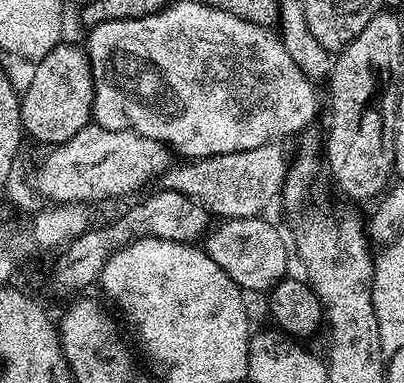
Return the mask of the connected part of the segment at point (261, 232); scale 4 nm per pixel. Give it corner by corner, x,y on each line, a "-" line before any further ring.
265,217
227,219
218,224
218,227
216,224
204,236
203,250
207,253
207,257
211,257
211,261
215,261
215,265
219,265
219,269
223,269
223,273
227,273
227,277
231,277
231,281
235,281
235,285
241,288
242,292
261,291
261,293
267,293
280,279
286,278
288,271
285,270
289,267
289,255
291,259
290,248
289,251
285,248
280,233
265,220

